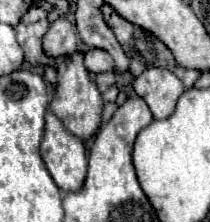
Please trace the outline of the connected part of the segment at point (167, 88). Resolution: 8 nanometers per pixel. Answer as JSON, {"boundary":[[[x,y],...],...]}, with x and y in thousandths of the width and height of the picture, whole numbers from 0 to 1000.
{"boundary":[[[714,302],[667,347],[648,347],[638,410],[705,464],[733,536],[781,536],[819,518],[838,455],[886,410],[886,392],[819,320]]]}

